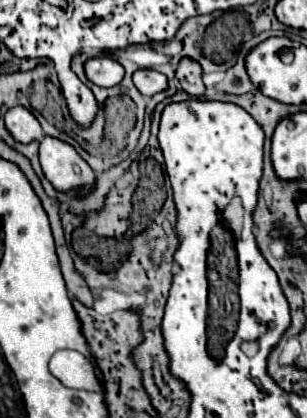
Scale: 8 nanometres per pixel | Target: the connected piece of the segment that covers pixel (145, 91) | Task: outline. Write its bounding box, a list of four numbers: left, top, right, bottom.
[134,69,168,97]

